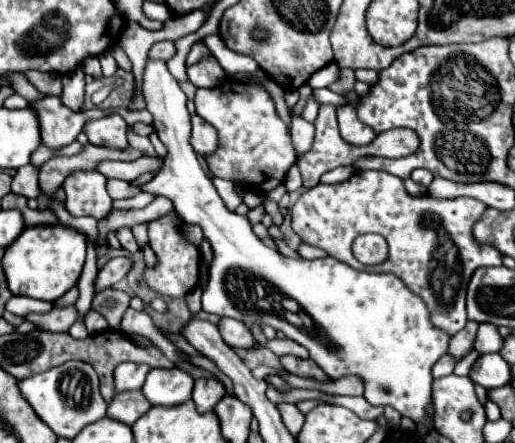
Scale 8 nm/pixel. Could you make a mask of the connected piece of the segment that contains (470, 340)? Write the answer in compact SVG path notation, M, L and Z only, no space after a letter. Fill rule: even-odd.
M467 322L467 326L451 338L447 354L449 356L457 356L457 360L461 360L463 356L467 356L473 350L475 336L477 336L477 324L475 322Z

